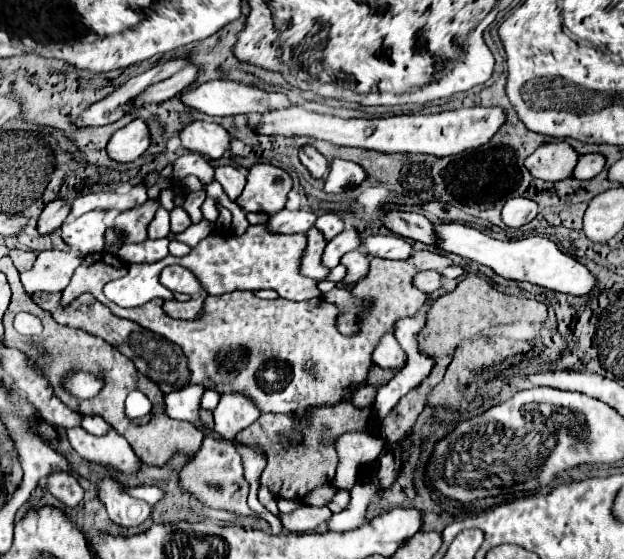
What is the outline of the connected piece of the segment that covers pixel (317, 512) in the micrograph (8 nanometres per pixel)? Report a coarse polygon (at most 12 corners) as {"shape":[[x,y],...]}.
{"shape":[[302,505],[278,519],[292,533],[306,533],[328,521],[328,507]]}

